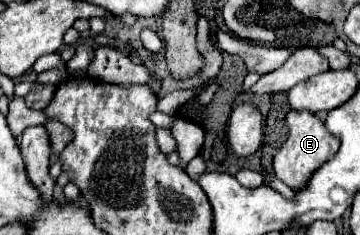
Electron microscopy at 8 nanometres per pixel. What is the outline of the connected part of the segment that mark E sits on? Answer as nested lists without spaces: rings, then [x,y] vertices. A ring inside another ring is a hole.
[[[291,110],[287,114],[287,128],[289,128],[287,140],[283,142],[283,146],[279,148],[279,152],[273,158],[273,172],[281,182],[285,182],[295,192],[299,192],[309,182],[309,176],[317,168],[321,168],[321,164],[325,164],[327,160],[331,160],[335,156],[335,152],[339,150],[339,140],[333,138],[327,132],[325,124],[309,112]]]

